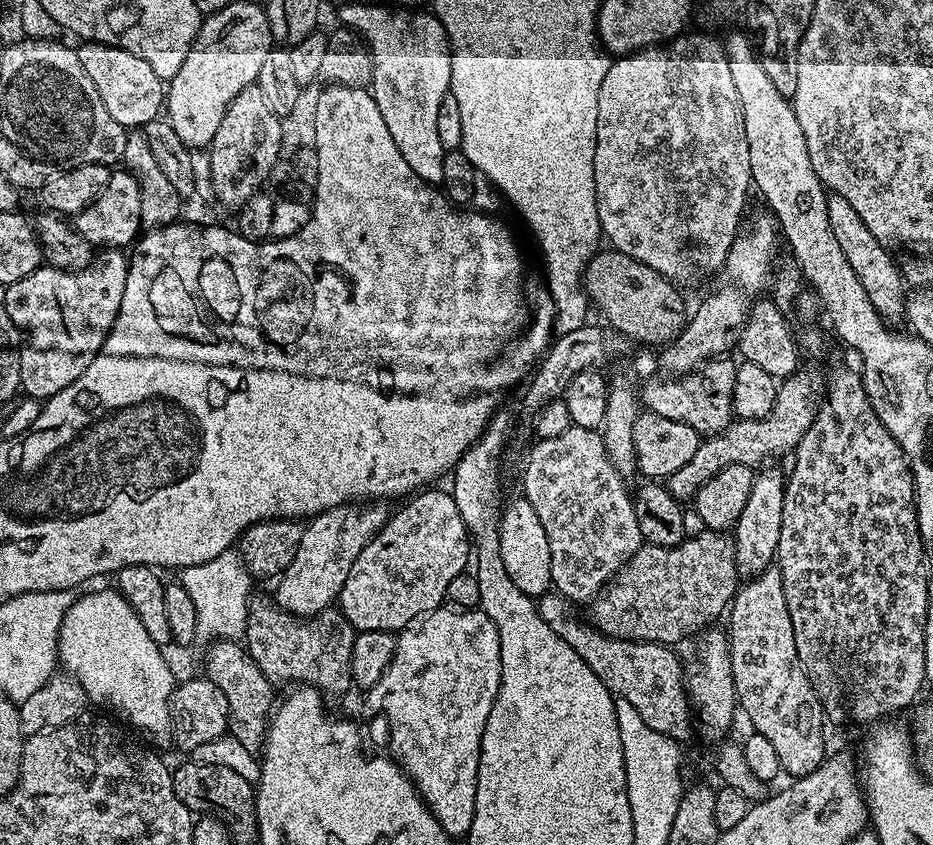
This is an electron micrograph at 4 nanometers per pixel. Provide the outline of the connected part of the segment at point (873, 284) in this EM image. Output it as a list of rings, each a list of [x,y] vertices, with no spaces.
[[[835,194],[829,195],[826,202],[826,215],[830,218],[830,230],[834,230],[834,238],[846,254],[846,262],[850,262],[850,270],[858,274],[858,282],[862,282],[862,290],[866,290],[868,300],[878,310],[878,314],[883,316],[885,321],[896,322],[905,315],[906,312],[906,281],[902,275],[901,265],[892,261],[893,253],[884,247],[884,244],[870,234],[866,227],[866,222],[858,218],[858,213],[846,198]]]

